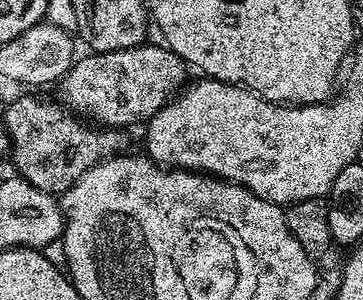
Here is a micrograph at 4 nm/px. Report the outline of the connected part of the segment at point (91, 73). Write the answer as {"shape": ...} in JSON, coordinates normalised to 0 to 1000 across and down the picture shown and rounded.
{"shape":[[[391,147],[281,180],[245,173],[237,177],[237,193],[215,190],[204,203],[201,223],[190,230],[190,243],[163,277],[165,337],[204,380],[281,427],[358,427],[355,420],[372,417],[375,407],[397,410],[419,393],[427,373],[446,367],[468,327],[501,297],[504,277],[512,270],[515,213],[463,153],[452,147],[410,150]]]}

